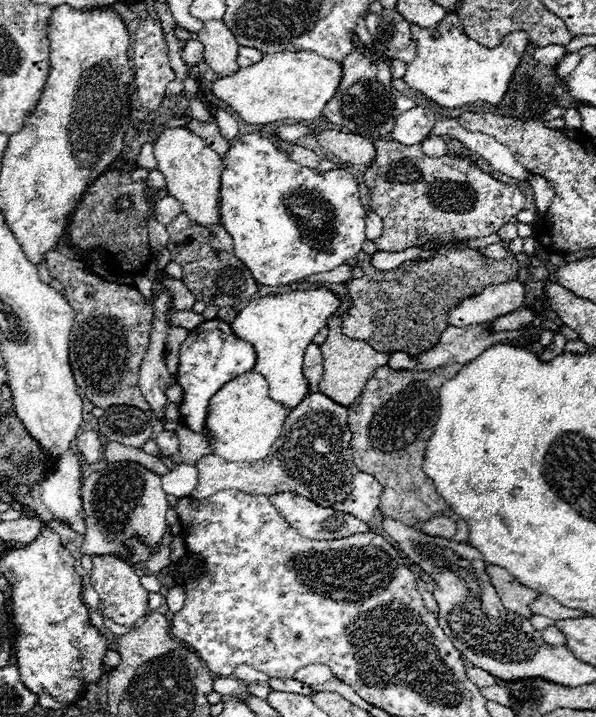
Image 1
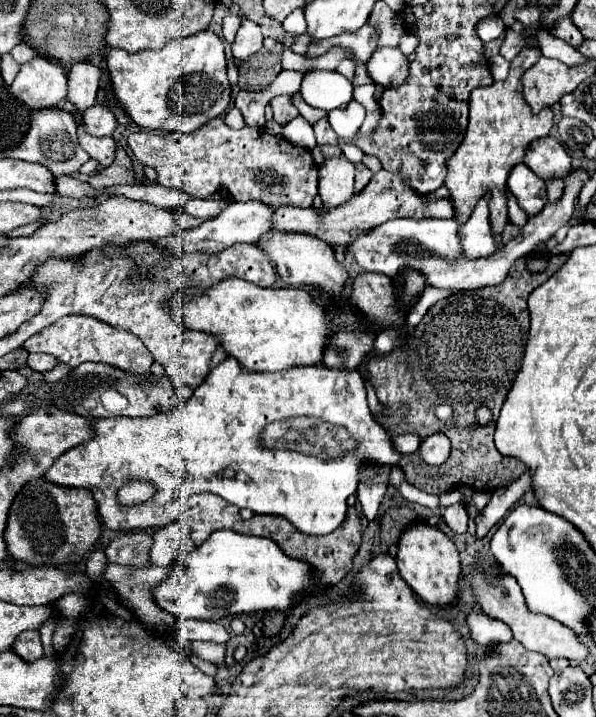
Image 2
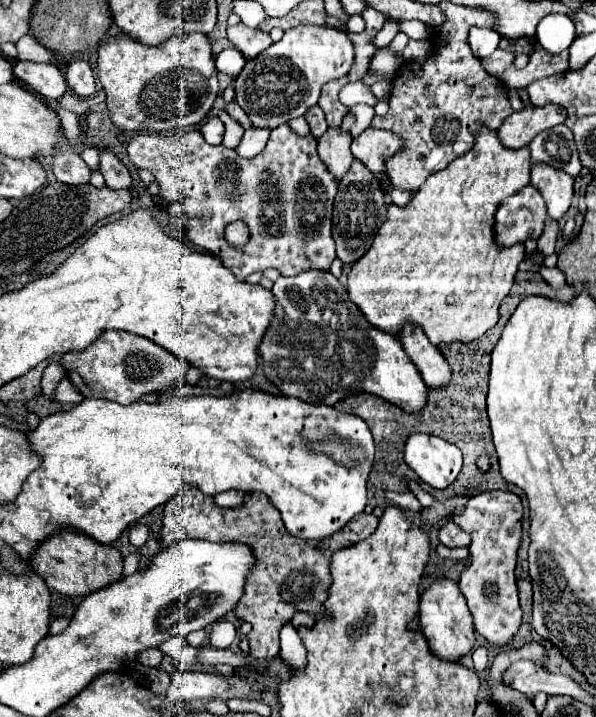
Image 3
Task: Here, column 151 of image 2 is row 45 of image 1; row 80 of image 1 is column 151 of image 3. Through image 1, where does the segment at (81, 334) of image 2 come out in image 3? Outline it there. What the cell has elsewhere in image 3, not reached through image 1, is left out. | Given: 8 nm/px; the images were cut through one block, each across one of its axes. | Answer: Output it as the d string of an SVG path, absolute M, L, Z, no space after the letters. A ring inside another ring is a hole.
M106 330L86 350L64 354L60 364L82 396L104 398L118 404L136 402L138 396L148 392L176 390L186 382L186 372L190 368L188 362L170 354L170 350L156 342L122 330Z

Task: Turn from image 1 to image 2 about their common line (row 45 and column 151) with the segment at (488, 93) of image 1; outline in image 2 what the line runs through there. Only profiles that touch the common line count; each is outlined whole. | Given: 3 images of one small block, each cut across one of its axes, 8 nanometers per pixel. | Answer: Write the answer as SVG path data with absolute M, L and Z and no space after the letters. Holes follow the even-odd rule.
M228 356L224 358L218 366L214 366L208 376L202 380L202 384L192 392L192 396L188 398L188 402L184 402L182 406L178 406L176 410L170 410L166 414L156 414L156 416L150 416L150 418L128 418L128 416L114 416L114 418L100 418L100 420L94 420L94 430L96 430L96 436L90 440L90 442L84 442L68 452L64 452L54 464L52 468L46 472L46 480L54 482L54 484L60 484L60 486L70 486L70 488L86 488L92 492L96 504L98 504L98 512L100 512L100 518L104 522L106 528L110 530L122 530L122 532L128 532L128 530L142 530L142 528L162 528L174 520L168 520L170 516L178 518L182 514L182 494L200 494L200 492L214 492L218 496L222 496L224 500L232 502L234 506L238 508L250 508L254 514L276 514L276 516L282 516L286 520L290 520L300 532L304 534L312 534L312 536L322 536L322 534L330 534L334 532L346 518L346 498L350 494L356 492L356 486L358 486L358 468L364 460L370 460L370 462L376 462L376 464L396 464L402 454L394 448L392 444L392 436L388 430L384 430L384 426L368 412L368 404L366 404L366 394L364 394L364 380L360 376L358 370L348 370L348 368L328 368L328 366L322 366L322 364L314 364L314 366L304 366L304 368L290 368L290 370L282 370L282 372L250 372L246 368L242 368L238 364L236 358ZM298 416L308 416L308 418L318 418L320 422L328 422L328 424L334 424L334 426L342 426L346 428L346 432L356 440L356 448L350 450L350 452L344 452L340 456L332 456L332 458L320 458L320 456L310 456L310 454L302 454L302 452L294 452L294 450L272 450L272 448L266 448L262 444L262 432L266 430L268 424L276 422L276 420L288 420L288 418L298 418ZM136 478L148 478L150 482L154 482L156 486L156 494L152 496L152 500L144 502L144 504L138 504L138 506L120 506L116 502L116 492L122 484L130 482L130 480L136 480Z

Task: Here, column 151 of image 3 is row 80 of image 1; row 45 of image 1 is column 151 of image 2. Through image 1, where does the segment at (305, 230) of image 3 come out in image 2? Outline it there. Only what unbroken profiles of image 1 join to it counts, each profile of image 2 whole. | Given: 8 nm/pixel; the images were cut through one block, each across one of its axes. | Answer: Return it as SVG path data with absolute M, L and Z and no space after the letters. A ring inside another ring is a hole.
M214 118L192 134L130 134L128 146L144 166L152 166L158 172L162 186L178 188L194 198L206 198L224 188L234 200L260 200L274 208L282 204L312 208L312 200L318 194L318 166L310 158L310 150L294 146L264 128L244 126L242 130L232 130L222 118Z

